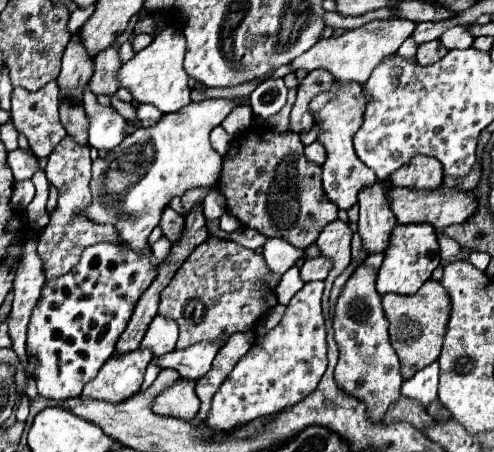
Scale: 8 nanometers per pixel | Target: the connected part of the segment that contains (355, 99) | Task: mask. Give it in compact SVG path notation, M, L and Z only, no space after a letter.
M338 81L332 83L330 91L316 95L316 99L312 99L312 103L310 103L316 125L322 129L322 133L318 135L318 141L324 143L324 147L328 151L328 159L322 165L324 191L330 201L334 201L340 209L346 209L346 211L358 203L360 189L366 185L372 185L376 181L374 171L358 159L358 155L354 153L354 147L352 147L354 133L362 127L362 117L364 117L368 103L370 103L370 99L364 95L364 91L358 83L342 85Z

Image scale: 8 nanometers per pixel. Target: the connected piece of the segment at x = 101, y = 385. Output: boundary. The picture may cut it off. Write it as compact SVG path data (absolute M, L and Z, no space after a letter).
M144 349L130 351L130 355L110 357L100 369L100 373L90 383L86 383L82 397L102 399L110 403L120 403L132 397L140 391L146 367L152 359L152 351Z

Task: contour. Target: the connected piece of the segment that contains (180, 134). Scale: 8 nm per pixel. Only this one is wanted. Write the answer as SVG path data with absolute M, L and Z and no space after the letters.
M208 99L162 115L160 123L138 129L106 157L92 163L92 203L80 211L90 221L114 225L120 241L136 251L144 251L148 235L160 223L164 207L172 197L182 197L188 189L216 185L222 155L210 145L210 131L218 127L236 105L230 99Z

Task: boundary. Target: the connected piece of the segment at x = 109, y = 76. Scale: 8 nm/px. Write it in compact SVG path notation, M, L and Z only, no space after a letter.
M116 45L100 51L94 57L94 75L90 79L90 87L94 95L114 95L120 89L120 81L116 79L116 71L122 67L122 59Z

